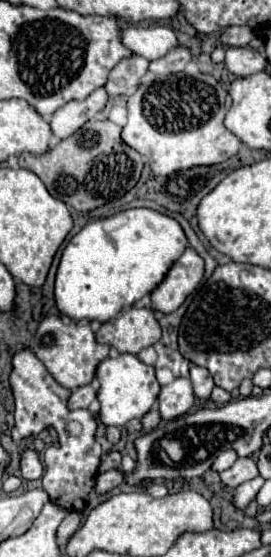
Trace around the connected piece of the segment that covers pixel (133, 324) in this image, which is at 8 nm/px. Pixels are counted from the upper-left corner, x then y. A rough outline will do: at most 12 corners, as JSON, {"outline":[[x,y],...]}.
{"outline":[[130,307],[96,331],[120,353],[162,337],[152,309]]}

